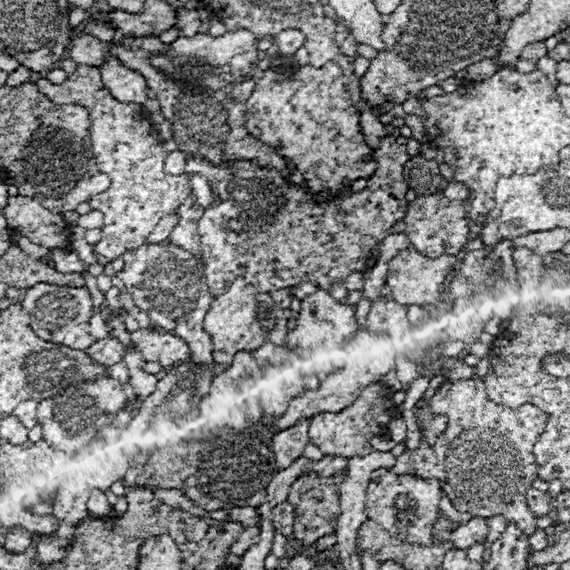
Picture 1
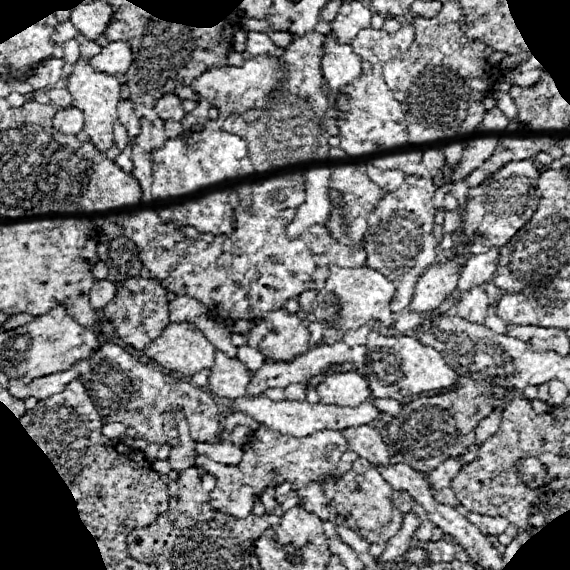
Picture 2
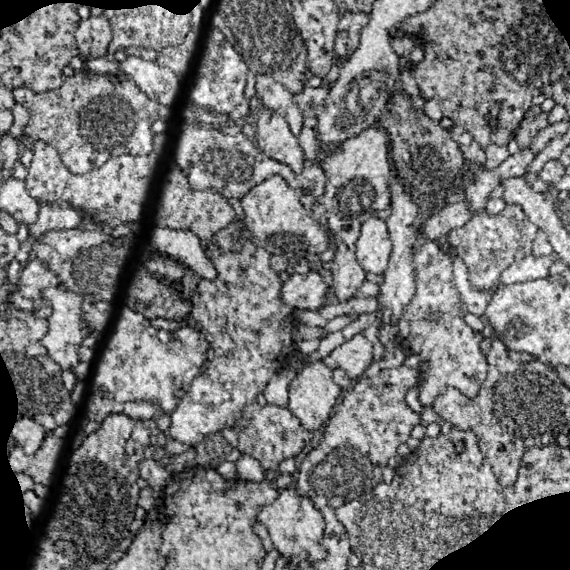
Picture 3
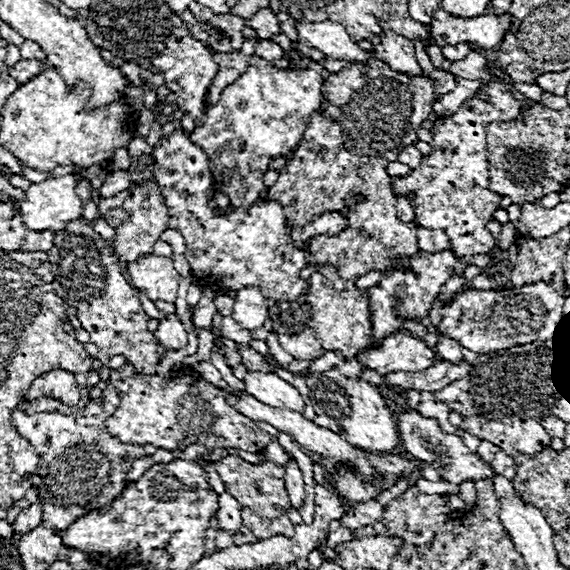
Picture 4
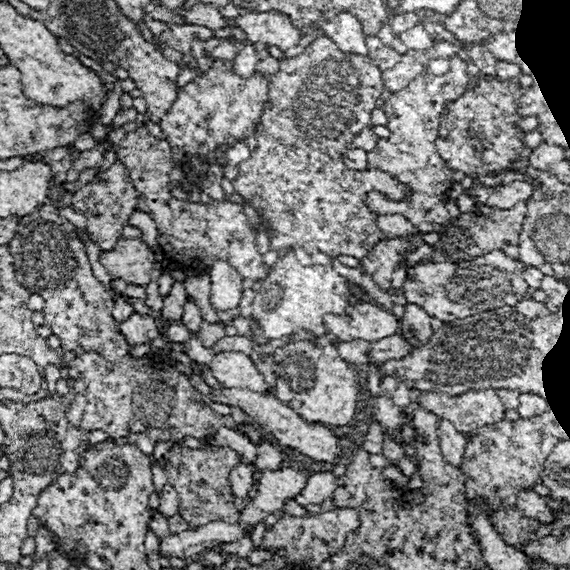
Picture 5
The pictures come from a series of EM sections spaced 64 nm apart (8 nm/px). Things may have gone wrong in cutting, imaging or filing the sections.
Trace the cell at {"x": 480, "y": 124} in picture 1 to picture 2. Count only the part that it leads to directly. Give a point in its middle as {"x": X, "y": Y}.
{"x": 31, "y": 261}

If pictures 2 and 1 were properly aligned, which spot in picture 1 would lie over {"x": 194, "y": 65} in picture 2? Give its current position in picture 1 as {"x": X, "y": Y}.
{"x": 253, "y": 18}

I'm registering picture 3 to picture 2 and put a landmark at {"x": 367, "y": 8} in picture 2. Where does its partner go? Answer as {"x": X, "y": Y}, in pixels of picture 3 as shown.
{"x": 4, "y": 179}

